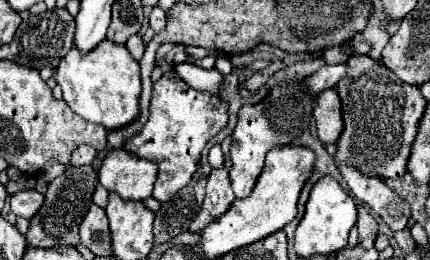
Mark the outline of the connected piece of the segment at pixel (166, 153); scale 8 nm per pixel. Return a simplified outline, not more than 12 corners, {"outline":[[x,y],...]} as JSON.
{"outline":[[175,71],[153,83],[149,119],[125,149],[159,165],[169,201],[229,121],[221,95]]}

